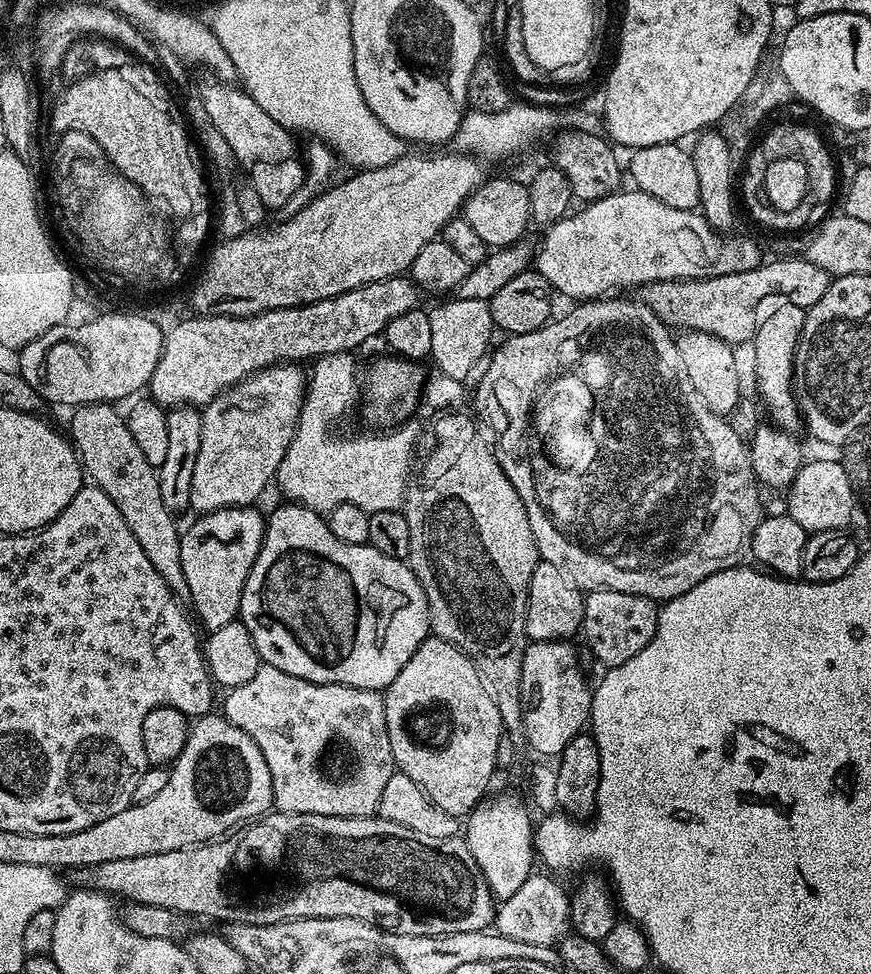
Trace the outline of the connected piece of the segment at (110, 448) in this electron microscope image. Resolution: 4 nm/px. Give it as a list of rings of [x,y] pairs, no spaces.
[[[111,403],[82,404],[75,409],[72,416],[72,432],[70,443],[76,449],[83,471],[93,485],[101,488],[118,506],[118,514],[126,518],[126,526],[130,526],[130,534],[138,538],[138,546],[146,550],[146,558],[150,558],[150,566],[162,574],[162,582],[175,594],[181,602],[190,601],[190,586],[186,586],[186,578],[182,574],[181,529],[176,529],[177,517],[162,502],[160,477],[157,469],[146,462],[142,450],[138,450],[138,442],[134,442],[134,434],[130,434],[127,419],[115,412]]]

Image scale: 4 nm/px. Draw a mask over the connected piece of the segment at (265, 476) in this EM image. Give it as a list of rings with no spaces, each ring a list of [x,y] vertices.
[[[289,362],[264,368],[253,376],[246,376],[240,383],[228,388],[210,403],[203,405],[202,446],[198,446],[198,462],[194,462],[194,478],[190,478],[190,508],[196,514],[217,512],[223,508],[246,508],[257,503],[256,499],[276,479],[276,471],[296,433],[300,411],[304,405],[306,372],[299,363]]]

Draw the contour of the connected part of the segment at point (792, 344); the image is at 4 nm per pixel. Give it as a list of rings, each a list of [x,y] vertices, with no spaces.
[[[779,304],[773,312],[767,313],[764,320],[760,323],[760,328],[755,334],[754,345],[756,344],[756,392],[759,403],[762,405],[763,411],[771,418],[771,423],[784,432],[796,434],[801,431],[802,417],[800,415],[800,407],[796,405],[796,394],[794,391],[794,381],[792,378],[792,367],[796,361],[796,347],[800,341],[800,335],[804,329],[804,313],[805,309],[798,306],[790,306],[789,304]]]

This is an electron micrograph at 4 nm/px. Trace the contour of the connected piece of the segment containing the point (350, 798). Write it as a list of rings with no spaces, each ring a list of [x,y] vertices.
[[[261,663],[258,674],[250,678],[250,682],[242,682],[242,686],[227,689],[222,715],[238,730],[250,736],[252,741],[262,750],[262,758],[266,758],[266,766],[270,768],[272,783],[272,803],[281,812],[305,812],[306,814],[326,814],[327,816],[370,816],[376,812],[378,802],[382,798],[382,790],[386,782],[390,782],[394,765],[390,750],[390,734],[386,730],[386,706],[384,697],[375,688],[355,688],[345,684],[319,684],[302,678],[294,678],[294,674],[286,674],[286,670],[278,670],[274,666]]]

